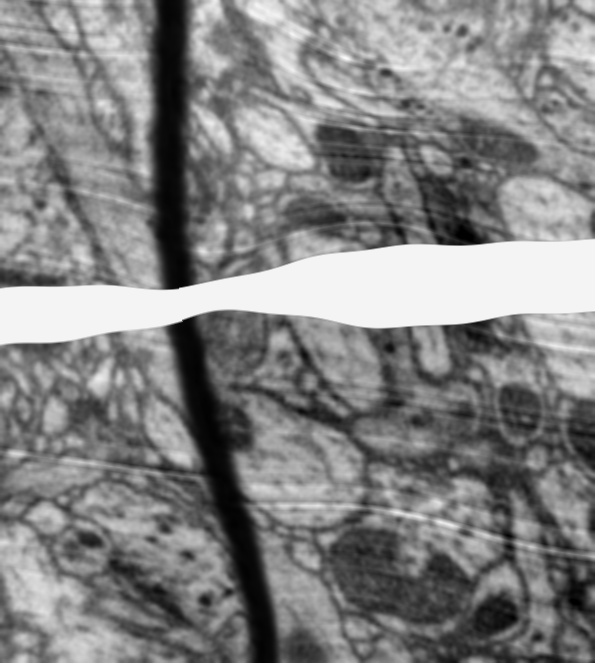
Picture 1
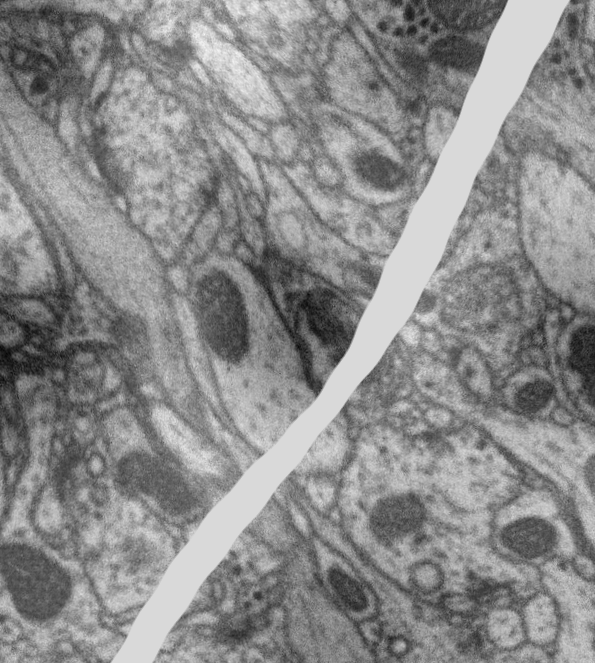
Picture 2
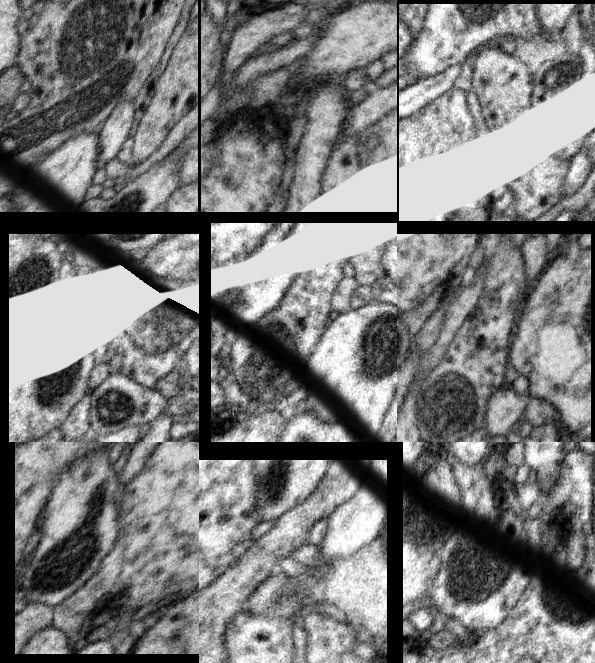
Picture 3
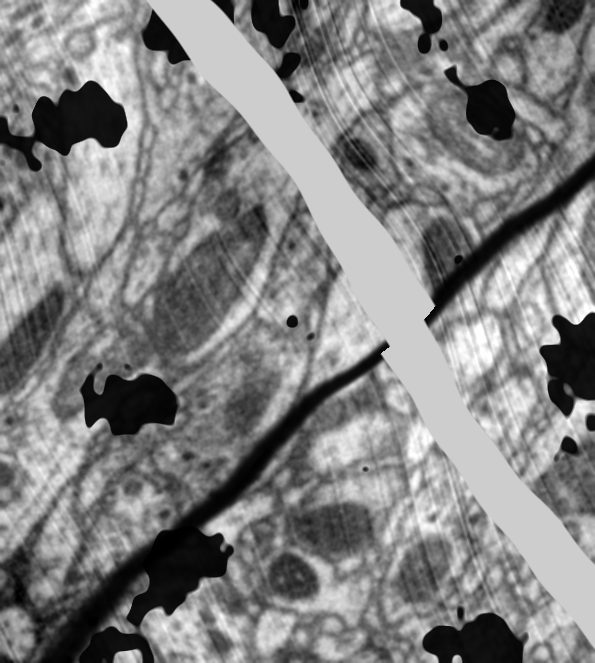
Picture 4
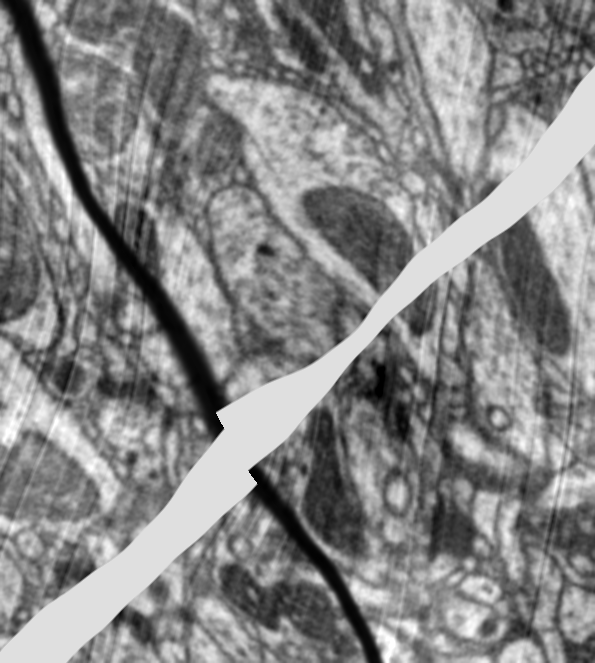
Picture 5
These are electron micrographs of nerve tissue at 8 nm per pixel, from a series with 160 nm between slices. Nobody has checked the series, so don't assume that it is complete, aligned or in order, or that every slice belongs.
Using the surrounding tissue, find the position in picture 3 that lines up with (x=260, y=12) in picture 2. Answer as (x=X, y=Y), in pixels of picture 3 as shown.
(x=280, y=1)

